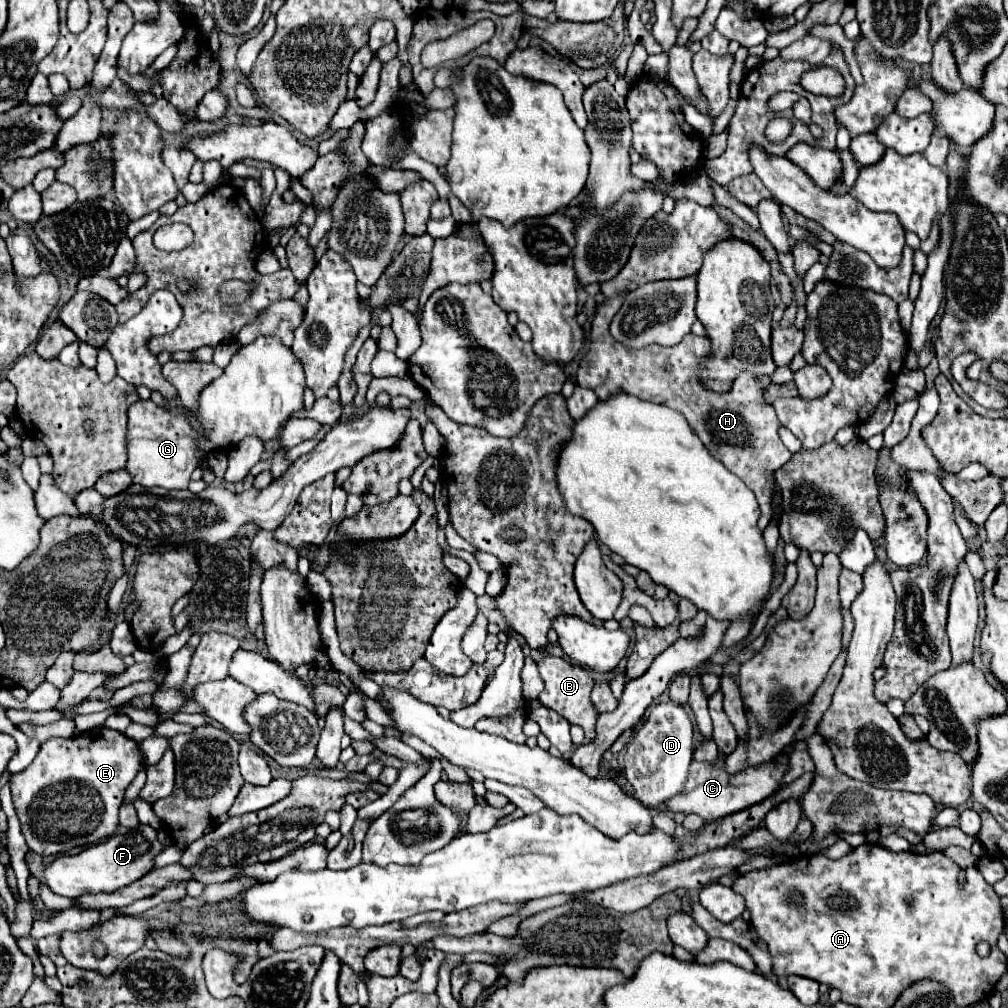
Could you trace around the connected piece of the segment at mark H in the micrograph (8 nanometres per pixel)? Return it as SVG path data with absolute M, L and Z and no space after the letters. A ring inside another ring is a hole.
M618 293L618 297L610 297L602 305L596 305L588 351L580 361L576 375L578 385L594 389L598 399L606 399L612 393L626 391L640 399L656 401L668 405L670 409L680 411L688 419L694 433L710 449L710 453L754 491L762 511L758 527L760 531L764 531L772 519L770 493L774 483L770 475L792 457L792 453L784 447L784 443L778 437L780 421L776 419L774 407L764 399L764 389L768 383L772 383L770 377L758 377L756 373L740 373L734 379L730 391L714 393L700 379L704 361L710 359L712 355L710 339L698 337L694 333L688 333L674 347L662 345L646 345L642 349L624 347L608 331L608 325L614 319L616 311L622 307L624 297L626 297L624 293ZM666 365L670 365L670 371L666 369Z

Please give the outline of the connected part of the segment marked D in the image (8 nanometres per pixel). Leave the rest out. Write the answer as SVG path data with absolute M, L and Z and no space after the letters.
M658 703L650 707L648 719L642 721L624 753L624 777L634 789L634 795L648 809L656 809L666 803L666 799L682 793L688 777L688 767L692 761L692 721L682 705Z

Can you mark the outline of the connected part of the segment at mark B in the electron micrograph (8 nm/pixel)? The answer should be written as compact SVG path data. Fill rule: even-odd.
M546 655L544 659L540 659L538 669L540 669L540 677L542 677L544 685L546 685L544 691L538 695L538 701L544 707L550 707L556 713L560 713L570 723L580 725L584 729L584 733L586 733L586 741L592 741L596 737L598 711L594 709L594 705L590 701L590 691L594 687L594 679L592 679L590 671L586 667L572 665L572 663L564 661L562 657L552 657L552 655Z

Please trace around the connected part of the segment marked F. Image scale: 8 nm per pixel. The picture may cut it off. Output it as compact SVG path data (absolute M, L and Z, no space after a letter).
M138 827L128 833L116 833L88 849L84 849L78 855L62 855L46 865L44 869L44 881L50 887L52 893L64 895L64 897L80 897L86 893L100 893L100 891L116 891L120 887L130 885L132 881L140 879L144 873L152 869L152 861L160 849L166 845L160 845L156 841L156 831L152 827Z

